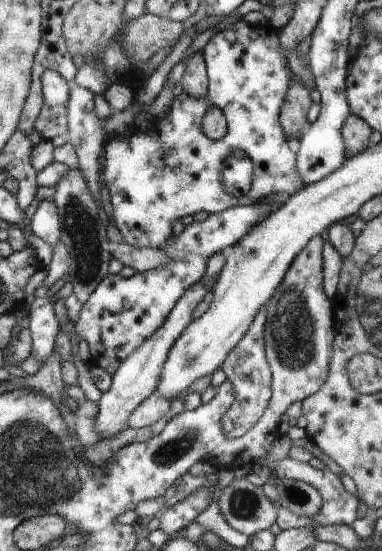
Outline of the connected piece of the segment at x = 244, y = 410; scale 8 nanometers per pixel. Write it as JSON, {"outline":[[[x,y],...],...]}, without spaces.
{"outline":[[[268,303],[262,305],[262,309],[256,313],[256,317],[250,325],[248,331],[238,345],[230,351],[228,357],[222,365],[222,371],[226,374],[227,379],[232,383],[235,399],[231,408],[224,413],[223,416],[223,431],[228,439],[241,437],[247,433],[262,417],[268,401],[271,397],[271,370],[268,366],[268,361],[265,357],[265,326],[266,326],[266,313]]]}

